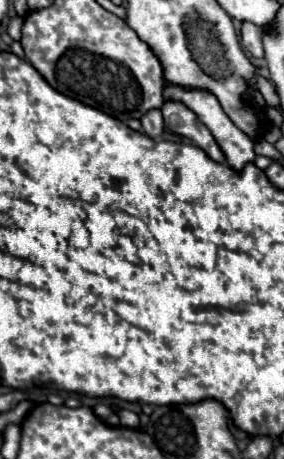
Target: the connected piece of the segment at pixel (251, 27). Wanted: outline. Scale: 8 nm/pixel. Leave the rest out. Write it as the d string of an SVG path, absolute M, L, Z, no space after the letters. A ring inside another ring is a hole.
M243 22L241 26L241 42L245 50L249 50L255 58L263 58L263 48L261 48L261 34L259 28L251 22Z

